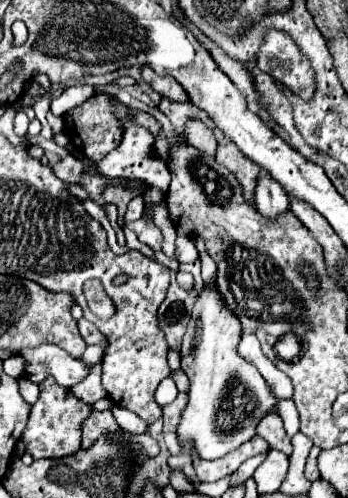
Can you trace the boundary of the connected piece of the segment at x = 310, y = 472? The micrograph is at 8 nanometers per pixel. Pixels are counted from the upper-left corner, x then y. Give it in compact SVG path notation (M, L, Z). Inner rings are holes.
M313 447L313 449L311 449L311 453L309 453L309 459L307 459L307 467L305 467L305 477L307 477L310 482L313 482L320 478L320 473L317 467L317 458L319 457L319 453L321 453L321 449Z

